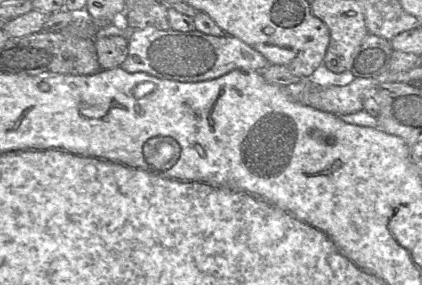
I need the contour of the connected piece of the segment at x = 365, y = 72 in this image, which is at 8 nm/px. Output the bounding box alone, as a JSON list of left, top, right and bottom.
[350,34,393,78]

